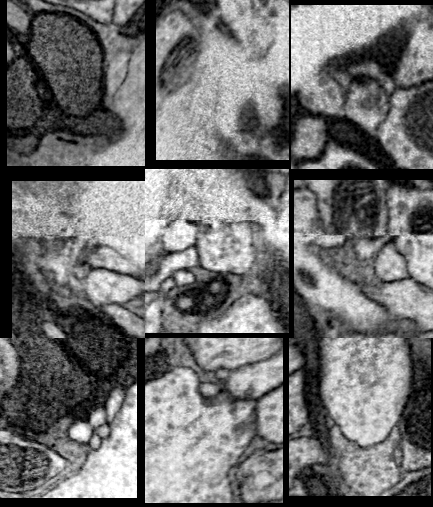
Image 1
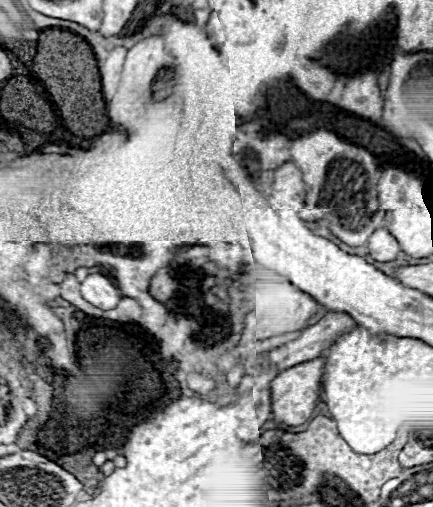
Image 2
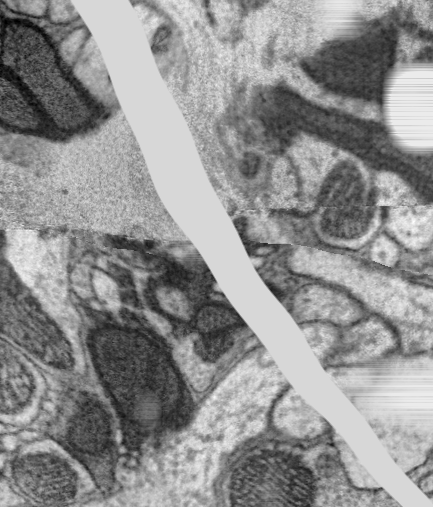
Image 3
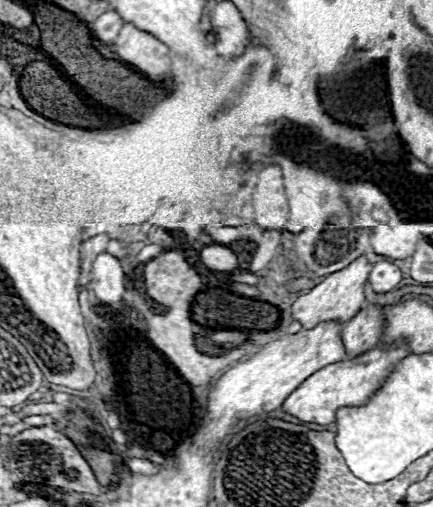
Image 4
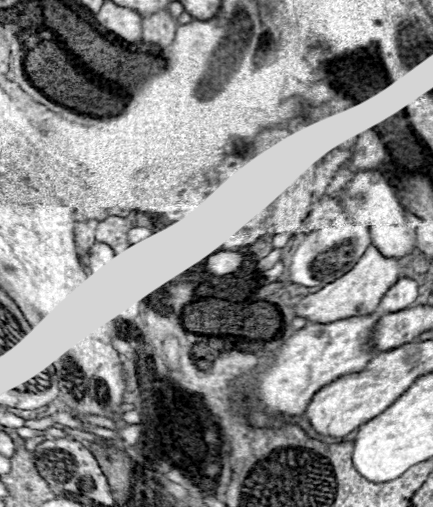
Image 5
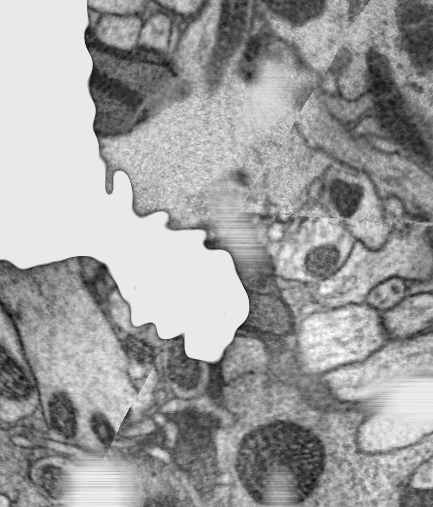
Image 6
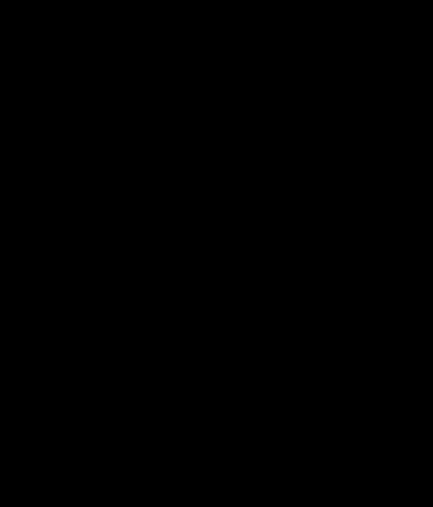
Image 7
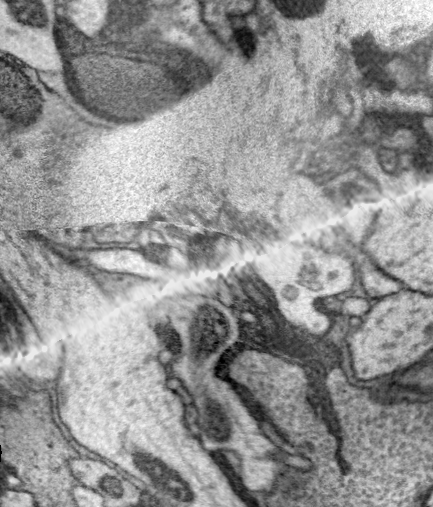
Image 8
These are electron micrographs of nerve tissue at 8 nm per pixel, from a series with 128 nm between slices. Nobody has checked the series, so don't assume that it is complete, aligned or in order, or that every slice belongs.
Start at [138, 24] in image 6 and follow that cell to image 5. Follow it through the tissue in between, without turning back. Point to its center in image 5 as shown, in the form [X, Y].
[125, 22]

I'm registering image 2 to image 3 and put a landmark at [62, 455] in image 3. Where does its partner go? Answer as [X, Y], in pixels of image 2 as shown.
[55, 462]

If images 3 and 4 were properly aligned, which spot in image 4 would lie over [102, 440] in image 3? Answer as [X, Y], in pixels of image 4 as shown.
[91, 430]

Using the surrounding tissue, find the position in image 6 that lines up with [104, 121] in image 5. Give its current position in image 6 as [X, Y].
[104, 139]

